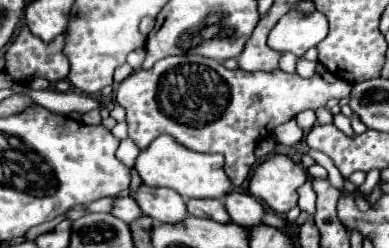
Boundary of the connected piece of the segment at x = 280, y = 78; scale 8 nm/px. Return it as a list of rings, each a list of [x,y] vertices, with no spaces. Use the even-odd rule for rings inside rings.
[[[177,55],[167,57],[155,63],[153,69],[137,69],[133,71],[117,89],[117,103],[125,107],[125,119],[129,125],[129,137],[133,143],[143,151],[151,145],[153,139],[159,135],[171,135],[179,145],[199,151],[199,153],[221,153],[225,157],[225,173],[231,177],[235,187],[239,187],[251,173],[255,165],[253,149],[257,143],[273,133],[273,129],[281,123],[287,123],[303,109],[319,109],[325,107],[329,99],[343,99],[349,97],[351,83],[343,83],[339,79],[337,83],[327,83],[319,75],[313,75],[309,79],[299,77],[297,73],[285,73],[281,69],[275,69],[271,73],[267,71],[231,71],[225,69],[215,59],[207,59],[201,55]]]

